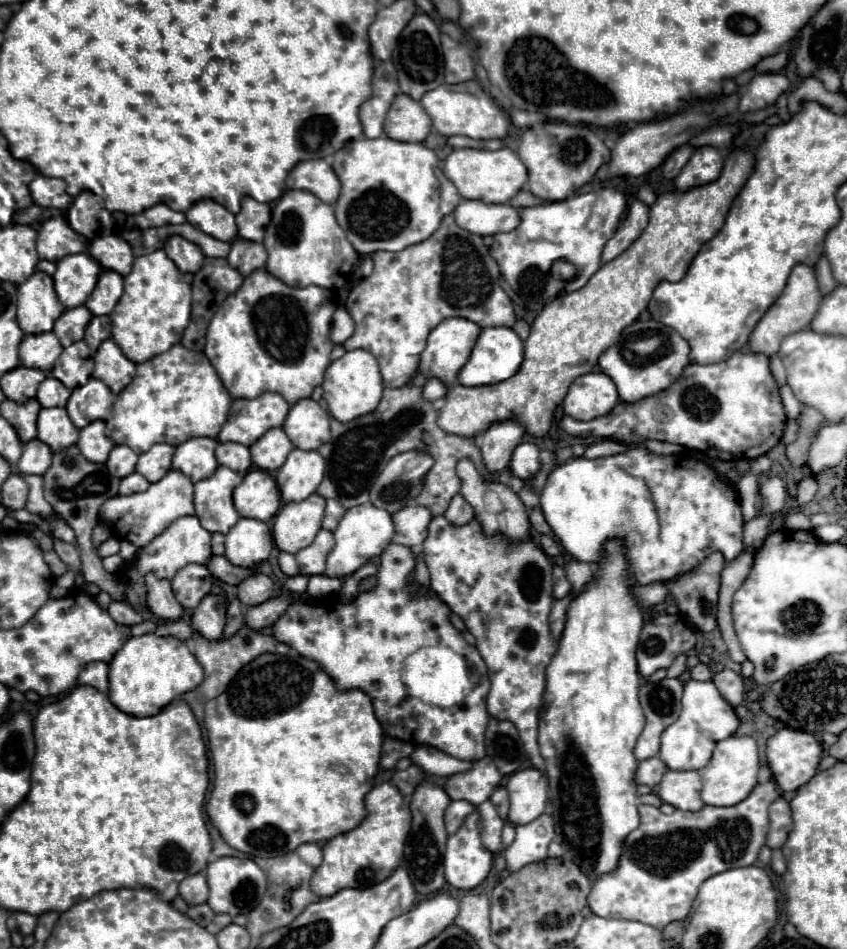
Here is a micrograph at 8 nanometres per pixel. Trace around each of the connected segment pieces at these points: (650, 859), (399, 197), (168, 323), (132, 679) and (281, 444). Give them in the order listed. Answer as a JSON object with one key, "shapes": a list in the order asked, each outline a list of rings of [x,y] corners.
{"shapes":[[[[767,781],[757,785],[747,799],[731,807],[705,805],[695,813],[673,811],[665,815],[657,807],[639,805],[641,825],[627,837],[627,843],[623,843],[617,871],[593,883],[591,895],[587,897],[591,911],[599,917],[633,919],[657,929],[663,929],[671,921],[685,919],[705,879],[757,861],[757,853],[765,845],[769,829],[767,809],[777,797],[777,785]]],[[[389,137],[351,139],[333,155],[333,169],[339,181],[343,175],[335,217],[361,255],[401,251],[429,239],[441,219],[461,203],[457,187],[443,175],[437,155],[423,143],[403,143]]],[[[159,249],[155,253],[149,253],[149,255],[135,259],[133,271],[125,277],[123,295],[109,315],[111,325],[113,325],[111,335],[113,335],[115,343],[119,343],[119,347],[123,347],[123,353],[127,355],[127,359],[131,359],[133,363],[143,363],[155,355],[161,355],[163,351],[167,351],[175,343],[179,343],[179,339],[189,323],[189,315],[191,315],[191,287],[185,281],[183,273],[167,257],[167,253],[163,249]]],[[[153,633],[131,637],[109,663],[109,699],[123,713],[135,717],[157,715],[165,705],[195,689],[201,681],[203,667],[197,663],[187,645],[177,637],[157,637]]],[[[275,427],[269,429],[263,437],[259,437],[249,449],[255,467],[275,471],[285,463],[287,455],[293,451],[293,443],[289,441],[289,437],[281,427]]]]}

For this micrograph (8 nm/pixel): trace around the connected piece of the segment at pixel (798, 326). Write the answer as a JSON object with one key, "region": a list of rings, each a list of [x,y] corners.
{"region":[[[797,263],[787,279],[783,295],[769,307],[769,311],[763,315],[763,319],[757,323],[755,331],[751,333],[751,339],[749,339],[751,351],[763,351],[767,357],[773,357],[779,351],[783,337],[809,327],[811,319],[815,317],[815,311],[819,309],[819,299],[823,299],[823,295],[817,287],[815,269],[805,263]]]}

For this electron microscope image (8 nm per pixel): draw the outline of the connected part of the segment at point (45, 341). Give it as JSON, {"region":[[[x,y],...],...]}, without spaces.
{"region":[[[53,331],[41,335],[27,335],[21,341],[19,357],[25,367],[35,367],[41,371],[51,371],[63,347]]]}

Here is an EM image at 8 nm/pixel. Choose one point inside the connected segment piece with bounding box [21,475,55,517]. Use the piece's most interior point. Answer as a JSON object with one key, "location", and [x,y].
{"location":[36,504]}

